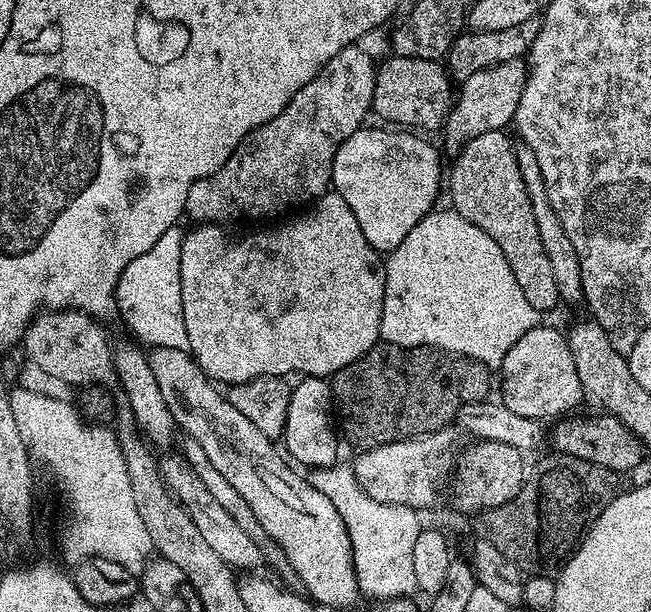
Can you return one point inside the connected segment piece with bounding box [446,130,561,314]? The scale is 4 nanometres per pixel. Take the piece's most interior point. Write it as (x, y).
(486, 186)

